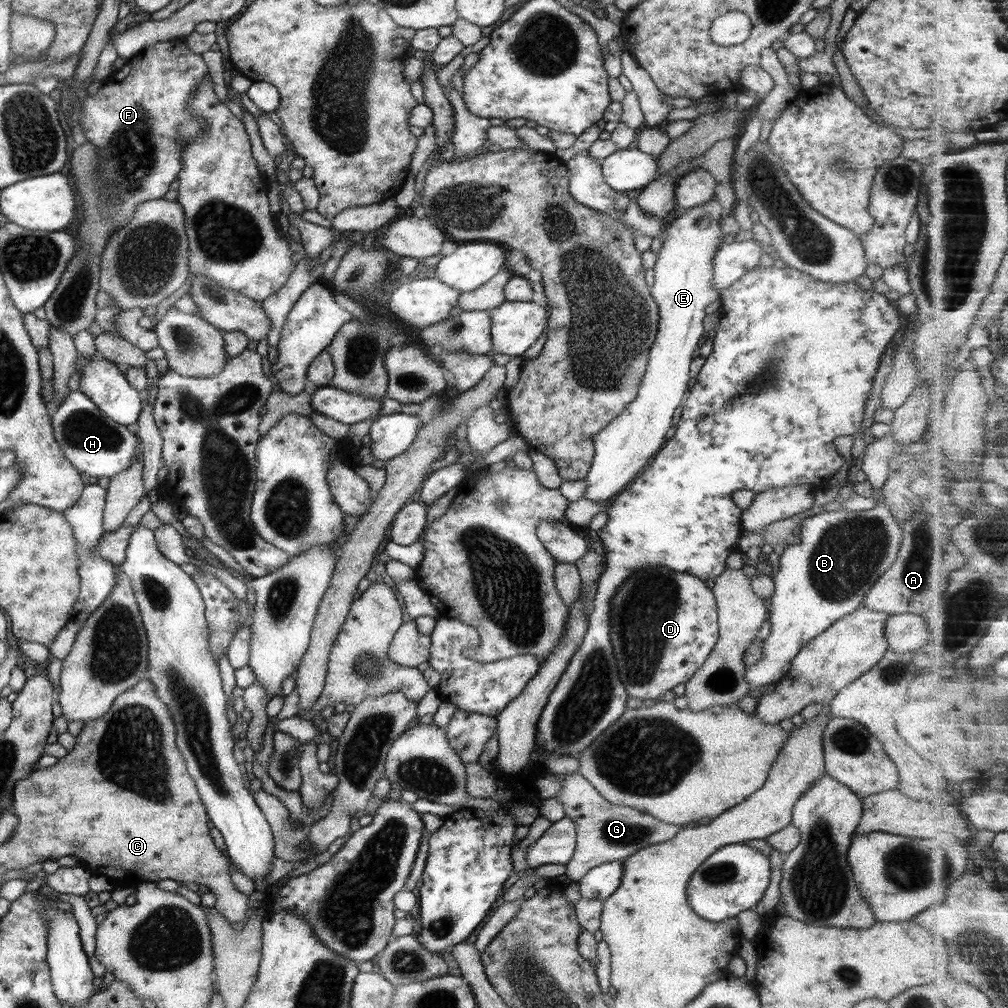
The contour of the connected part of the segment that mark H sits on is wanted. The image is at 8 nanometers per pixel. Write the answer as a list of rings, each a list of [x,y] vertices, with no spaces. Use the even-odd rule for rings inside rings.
[[[70,391],[51,416],[55,441],[64,458],[81,472],[95,478],[110,478],[127,469],[135,459],[140,440],[132,427],[109,419],[83,392]]]

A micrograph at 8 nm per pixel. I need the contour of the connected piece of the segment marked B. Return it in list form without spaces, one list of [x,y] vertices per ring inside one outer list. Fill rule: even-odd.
[[[881,495],[876,497],[876,504],[872,509],[823,510],[818,514],[808,514],[797,529],[795,538],[788,542],[788,546],[782,552],[777,574],[772,577],[775,590],[773,596],[769,598],[768,613],[768,621],[771,622],[772,628],[770,636],[764,640],[765,656],[758,661],[758,664],[747,667],[745,677],[751,684],[750,688],[760,689],[764,684],[776,684],[787,673],[786,670],[790,668],[792,659],[803,646],[828,630],[844,616],[852,614],[857,608],[863,606],[864,597],[896,561],[902,535],[899,523],[886,508]]]

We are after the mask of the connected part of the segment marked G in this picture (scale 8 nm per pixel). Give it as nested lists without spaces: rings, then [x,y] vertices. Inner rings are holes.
[[[579,772],[562,774],[564,779],[562,791],[555,798],[564,803],[566,817],[572,817],[577,824],[575,851],[566,867],[566,876],[571,882],[579,882],[579,880],[591,869],[605,862],[621,861],[628,858],[632,853],[638,852],[638,849],[646,848],[654,844],[660,844],[672,840],[682,829],[682,825],[668,824],[629,806],[616,806],[608,802],[600,793],[586,780]]]

